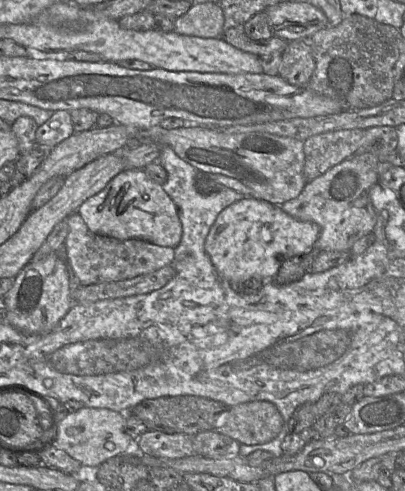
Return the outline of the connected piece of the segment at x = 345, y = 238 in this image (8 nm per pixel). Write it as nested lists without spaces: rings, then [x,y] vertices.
[[[358,153],[333,166],[321,176],[309,181],[300,195],[280,207],[293,218],[300,221],[316,223],[320,227],[320,235],[315,247],[320,251],[350,251],[354,243],[361,237],[371,234],[377,221],[377,213],[370,201],[369,190],[378,183],[379,159],[372,153]]]

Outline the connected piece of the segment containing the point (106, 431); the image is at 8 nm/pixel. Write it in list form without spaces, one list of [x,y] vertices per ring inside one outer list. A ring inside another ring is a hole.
[[[84,406],[68,413],[56,424],[54,440],[51,446],[64,450],[80,462],[84,469],[96,469],[100,464],[115,456],[140,456],[138,440],[125,432],[125,413],[107,408]]]

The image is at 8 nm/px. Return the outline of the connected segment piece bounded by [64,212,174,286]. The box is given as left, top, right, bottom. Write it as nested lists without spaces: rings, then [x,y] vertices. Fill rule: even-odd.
[[[78,212],[68,218],[69,231],[64,242],[67,264],[71,266],[80,286],[131,279],[159,270],[174,260],[174,249],[140,240],[118,240],[92,232]]]

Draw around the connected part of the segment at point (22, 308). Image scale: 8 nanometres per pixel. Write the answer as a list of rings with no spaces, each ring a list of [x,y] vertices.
[[[58,253],[29,262],[15,277],[12,288],[2,301],[4,320],[15,329],[30,335],[52,331],[73,304],[67,264]]]

